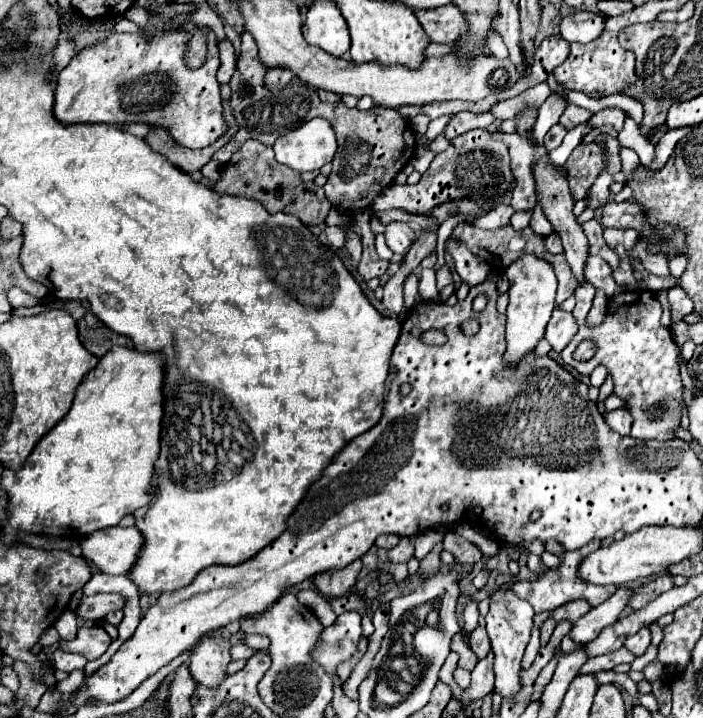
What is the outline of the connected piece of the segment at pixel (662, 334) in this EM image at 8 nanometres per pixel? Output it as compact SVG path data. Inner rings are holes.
M580 285L574 293L576 307L574 317L580 325L578 335L570 341L570 345L562 351L562 359L566 365L578 369L580 373L588 375L588 369L596 365L606 365L614 379L614 393L626 401L626 409L630 411L634 423L630 437L634 439L672 439L676 429L680 429L680 417L686 409L684 403L684 385L680 381L678 363L676 363L676 343L668 327L660 325L660 303L656 293L646 289L638 289L638 293L622 291L618 297L608 301L608 315L602 325L588 329L584 319L592 307L596 289L588 285ZM590 339L596 345L596 353L588 361L578 361L574 357L576 347L580 341Z

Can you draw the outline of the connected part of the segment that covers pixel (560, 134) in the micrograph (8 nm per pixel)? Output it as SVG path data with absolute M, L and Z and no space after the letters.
M560 123L554 125L554 127L546 133L546 137L544 137L544 145L546 145L546 149L548 149L548 151L556 149L556 147L562 143L564 135L566 135L566 127L562 127Z

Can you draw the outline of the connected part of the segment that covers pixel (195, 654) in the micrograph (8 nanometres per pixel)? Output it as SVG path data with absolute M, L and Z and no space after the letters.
M206 635L190 653L190 673L192 677L210 687L218 687L222 677L226 677L226 665L230 663L230 643L220 635Z

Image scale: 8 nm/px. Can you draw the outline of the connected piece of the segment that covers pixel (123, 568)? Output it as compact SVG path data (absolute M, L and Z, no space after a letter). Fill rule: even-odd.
M108 527L84 537L82 555L106 575L128 575L136 565L144 537L136 527Z

